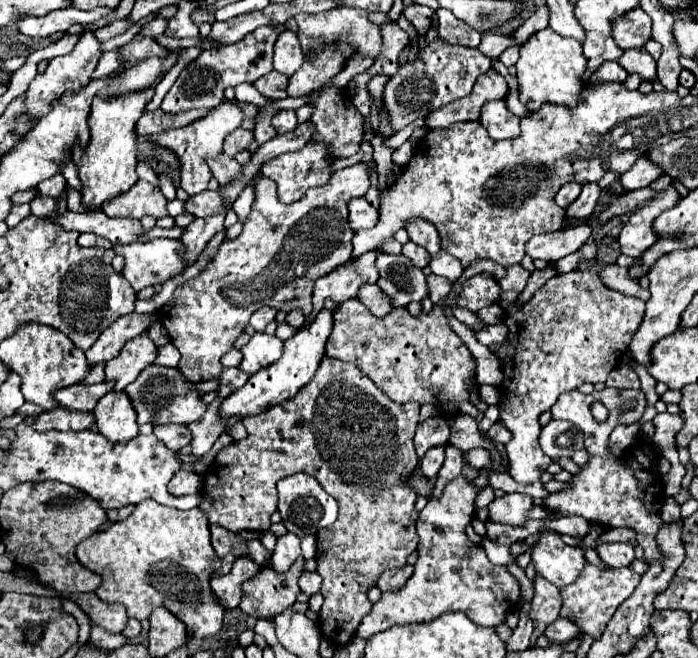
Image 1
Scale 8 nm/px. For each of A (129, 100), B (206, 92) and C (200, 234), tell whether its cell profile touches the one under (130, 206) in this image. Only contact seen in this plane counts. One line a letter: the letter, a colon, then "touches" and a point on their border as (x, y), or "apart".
A: touches (119, 194)
B: apart
C: apart

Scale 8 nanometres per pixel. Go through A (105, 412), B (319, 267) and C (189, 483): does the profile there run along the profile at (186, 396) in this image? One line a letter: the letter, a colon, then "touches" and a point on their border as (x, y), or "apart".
A: touches (133, 407)
B: touches (183, 376)
C: apart

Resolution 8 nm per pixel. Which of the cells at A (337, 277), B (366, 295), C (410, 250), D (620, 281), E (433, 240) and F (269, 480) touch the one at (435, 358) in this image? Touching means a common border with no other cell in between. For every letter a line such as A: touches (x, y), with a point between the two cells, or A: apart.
A: touches (347, 300)
B: touches (369, 310)
C: apart
D: apart
E: apart
F: touches (371, 380)

